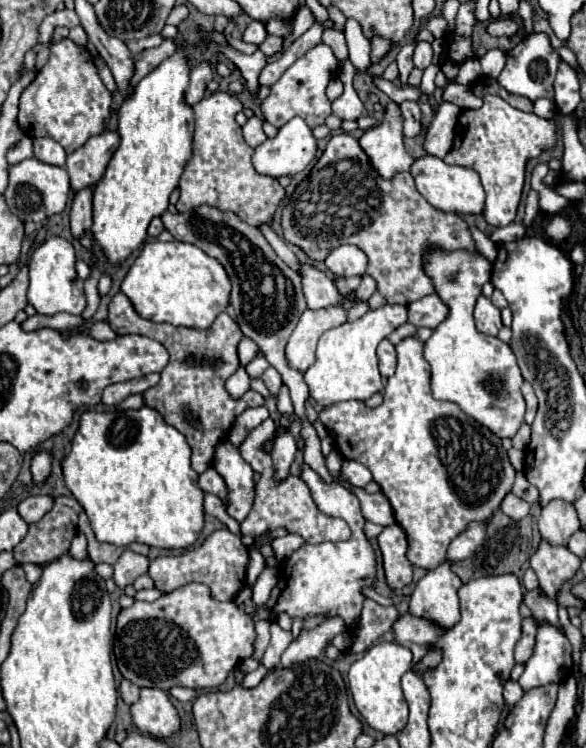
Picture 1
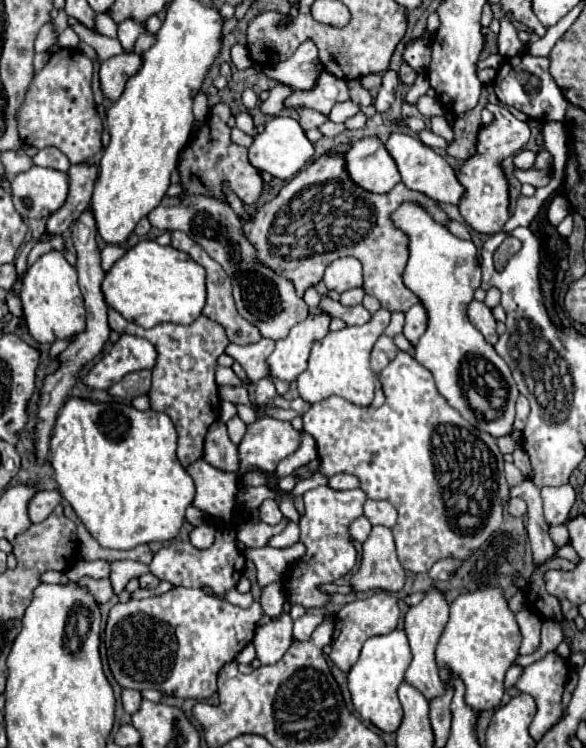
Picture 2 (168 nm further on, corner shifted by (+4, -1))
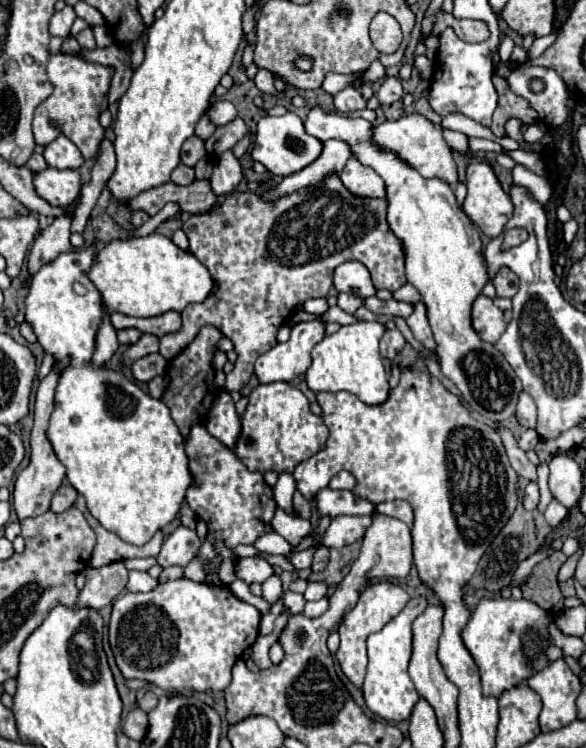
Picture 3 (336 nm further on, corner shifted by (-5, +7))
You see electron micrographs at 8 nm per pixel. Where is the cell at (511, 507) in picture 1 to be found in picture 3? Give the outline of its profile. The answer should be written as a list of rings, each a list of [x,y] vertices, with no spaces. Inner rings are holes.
[[[529,483],[525,487],[523,505],[525,505],[525,509],[535,509],[539,505],[539,487],[537,487],[537,483]]]

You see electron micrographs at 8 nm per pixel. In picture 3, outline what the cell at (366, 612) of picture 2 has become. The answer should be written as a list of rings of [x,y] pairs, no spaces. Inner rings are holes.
[[[381,581],[381,583],[373,583],[369,585],[357,605],[343,617],[341,625],[339,625],[339,637],[341,637],[341,645],[337,649],[337,661],[345,673],[345,677],[355,683],[357,687],[361,687],[363,683],[363,677],[365,677],[365,669],[367,669],[367,649],[365,649],[365,639],[375,633],[375,631],[381,631],[393,617],[397,617],[401,613],[401,609],[407,605],[411,597],[395,583],[389,583],[389,581]]]

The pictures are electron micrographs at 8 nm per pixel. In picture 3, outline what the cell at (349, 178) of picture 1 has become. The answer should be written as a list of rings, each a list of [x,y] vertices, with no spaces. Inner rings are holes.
[[[329,173],[319,185],[303,187],[295,193],[277,197],[267,201],[259,193],[231,193],[217,211],[191,215],[183,223],[183,231],[189,239],[189,251],[209,269],[213,281],[217,283],[217,291],[207,297],[203,303],[191,303],[181,313],[183,327],[175,335],[161,337],[159,353],[169,361],[173,359],[201,329],[201,325],[215,325],[235,343],[237,363],[235,369],[225,379],[225,391],[241,391],[251,375],[253,365],[259,355],[277,345],[275,335],[277,329],[285,323],[291,307],[311,299],[311,297],[327,297],[333,285],[333,271],[337,265],[345,261],[361,261],[373,279],[375,289],[387,289],[395,293],[399,287],[407,283],[405,279],[405,249],[403,241],[389,229],[387,223],[387,199],[373,197],[357,197],[351,193],[339,179],[339,173]]]

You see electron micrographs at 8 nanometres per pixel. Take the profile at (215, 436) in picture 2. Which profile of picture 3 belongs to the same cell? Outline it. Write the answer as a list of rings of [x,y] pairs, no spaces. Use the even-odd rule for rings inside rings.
[[[221,391],[221,395],[217,397],[211,413],[207,415],[205,429],[225,447],[235,449],[235,441],[239,439],[241,433],[241,419],[235,413],[235,403],[229,393]]]

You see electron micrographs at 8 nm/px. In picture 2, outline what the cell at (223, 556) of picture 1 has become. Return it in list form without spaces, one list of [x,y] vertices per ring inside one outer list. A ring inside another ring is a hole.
[[[224,529],[216,533],[216,541],[210,549],[196,549],[190,545],[190,541],[172,541],[170,545],[162,547],[152,563],[150,563],[150,571],[162,579],[162,581],[170,581],[172,585],[180,585],[180,587],[212,587],[216,593],[226,593],[228,589],[236,587],[238,579],[244,573],[244,563],[246,557],[240,553],[238,545],[236,545],[236,531],[234,529]]]

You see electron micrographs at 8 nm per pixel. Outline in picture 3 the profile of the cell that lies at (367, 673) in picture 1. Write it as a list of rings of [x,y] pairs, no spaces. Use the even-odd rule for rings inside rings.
[[[413,597],[405,605],[405,609],[391,619],[381,631],[371,633],[367,639],[367,653],[369,653],[369,665],[367,665],[367,675],[363,681],[363,697],[371,713],[387,719],[387,721],[403,721],[411,717],[411,709],[415,701],[419,699],[413,681],[407,673],[407,665],[411,659],[411,623],[413,619],[423,613],[427,607],[427,599]]]

